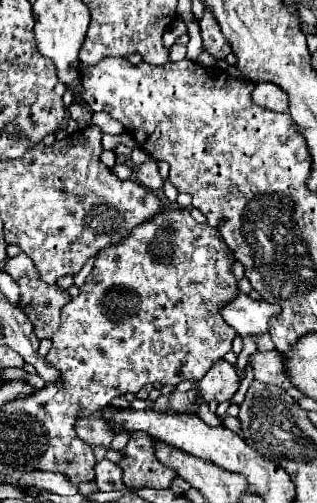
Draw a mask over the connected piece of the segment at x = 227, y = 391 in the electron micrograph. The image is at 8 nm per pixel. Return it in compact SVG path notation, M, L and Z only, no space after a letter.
M219 360L211 366L211 370L199 380L197 390L201 392L203 400L217 400L217 402L227 402L233 398L233 394L239 388L239 378L235 368L225 362Z

